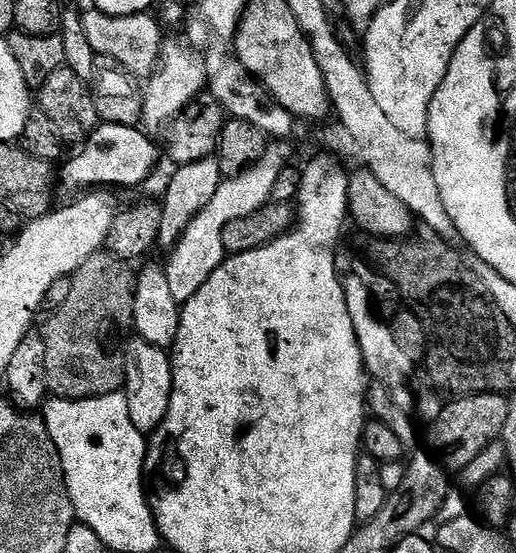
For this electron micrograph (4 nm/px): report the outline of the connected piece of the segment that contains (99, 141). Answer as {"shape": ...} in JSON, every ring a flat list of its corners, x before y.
{"shape":[[99,123,98,129,90,133,79,147,83,148,61,165,63,166,60,168,61,187,63,184,66,188,94,190,97,189,94,188,97,184,123,184,126,188,134,188,137,184,144,183,149,178,158,156,160,160,159,149,157,152,153,142,149,139,153,140,141,127,129,128]]}

